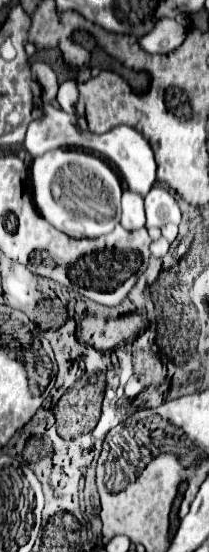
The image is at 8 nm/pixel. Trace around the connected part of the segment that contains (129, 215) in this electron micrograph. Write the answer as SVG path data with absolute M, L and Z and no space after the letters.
M123 191L121 199L123 215L121 215L121 225L129 231L133 229L143 229L145 227L145 211L143 211L143 197L133 191Z

